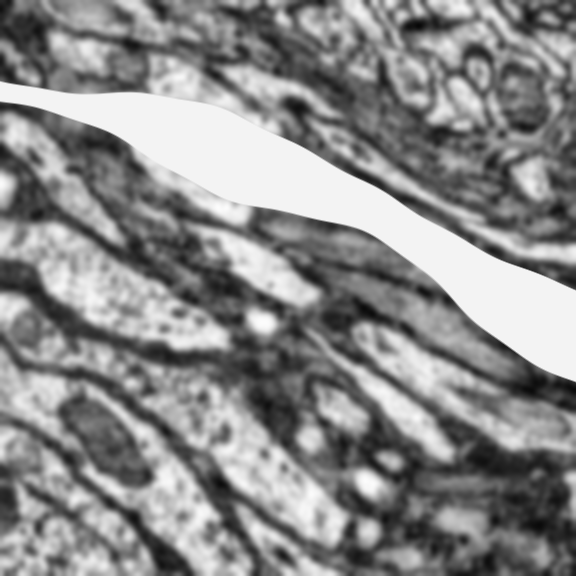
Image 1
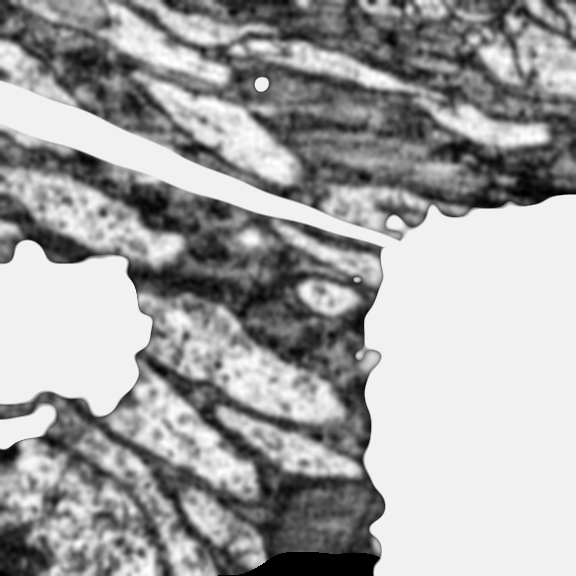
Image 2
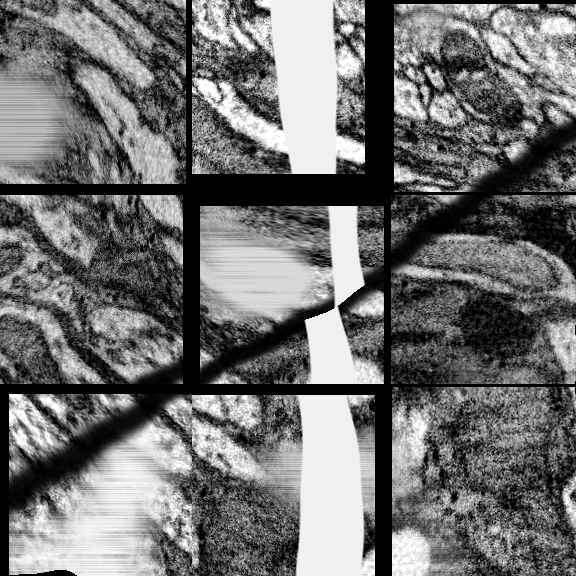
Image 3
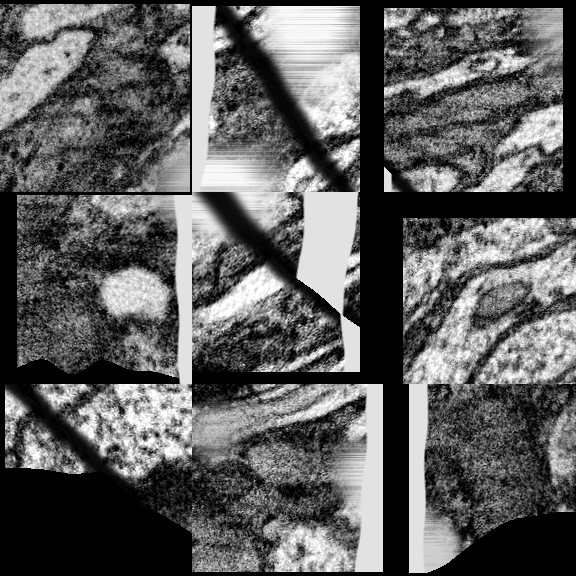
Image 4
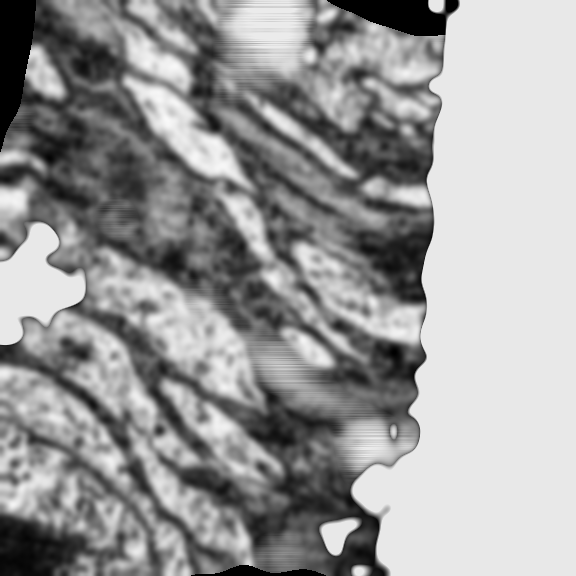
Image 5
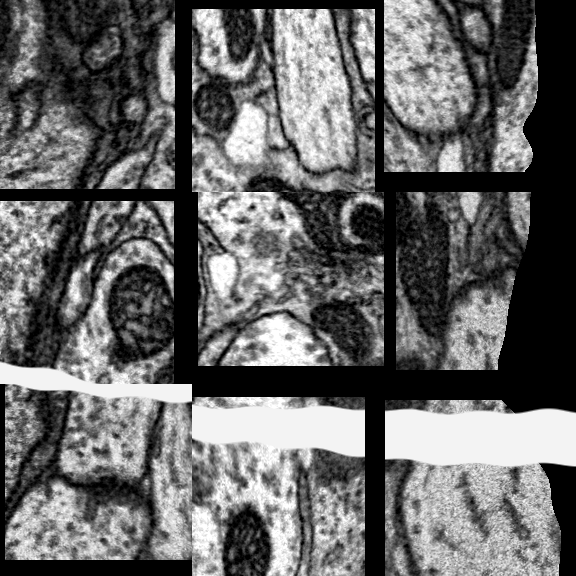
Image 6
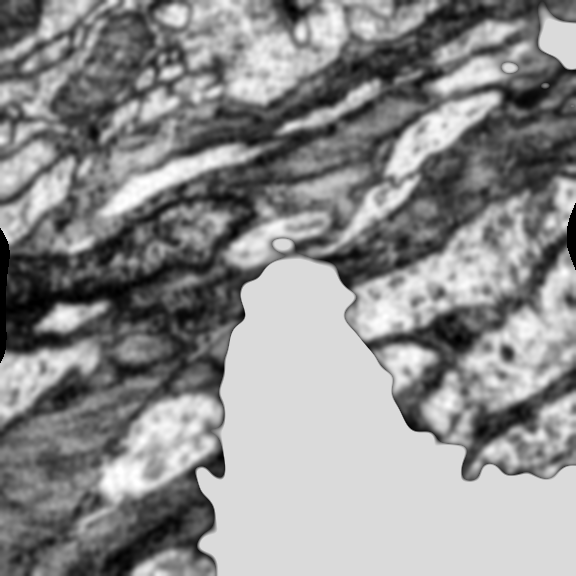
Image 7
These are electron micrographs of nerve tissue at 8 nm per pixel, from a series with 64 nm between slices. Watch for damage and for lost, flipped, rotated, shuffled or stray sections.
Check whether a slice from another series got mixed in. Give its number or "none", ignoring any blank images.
6

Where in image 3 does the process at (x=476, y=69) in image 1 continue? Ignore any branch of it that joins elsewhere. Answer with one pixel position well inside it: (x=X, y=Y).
(x=435, y=75)

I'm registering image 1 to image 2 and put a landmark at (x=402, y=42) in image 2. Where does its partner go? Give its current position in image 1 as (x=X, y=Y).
(x=434, y=155)

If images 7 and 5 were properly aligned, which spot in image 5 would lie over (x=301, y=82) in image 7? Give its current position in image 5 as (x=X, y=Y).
(x=305, y=101)

